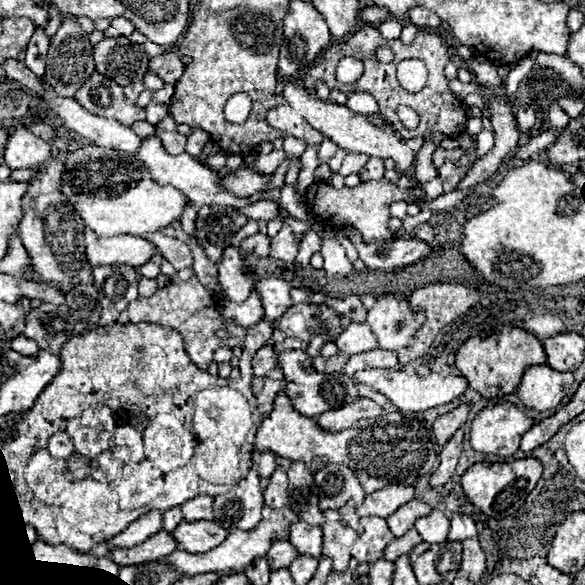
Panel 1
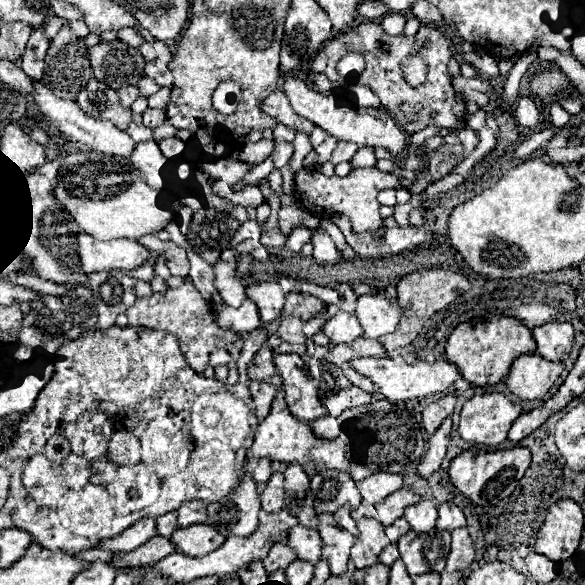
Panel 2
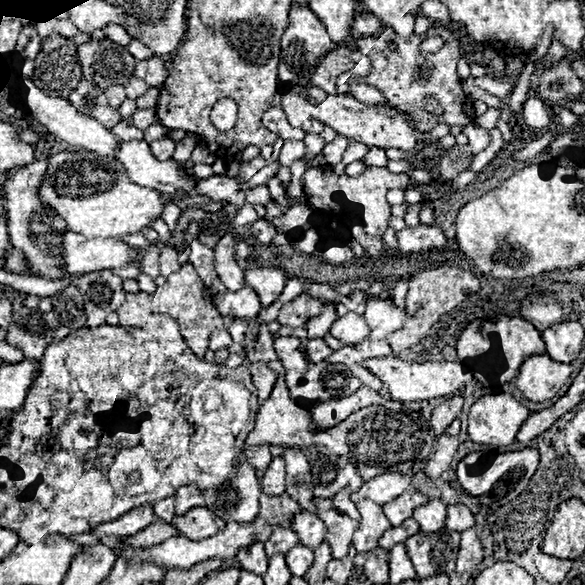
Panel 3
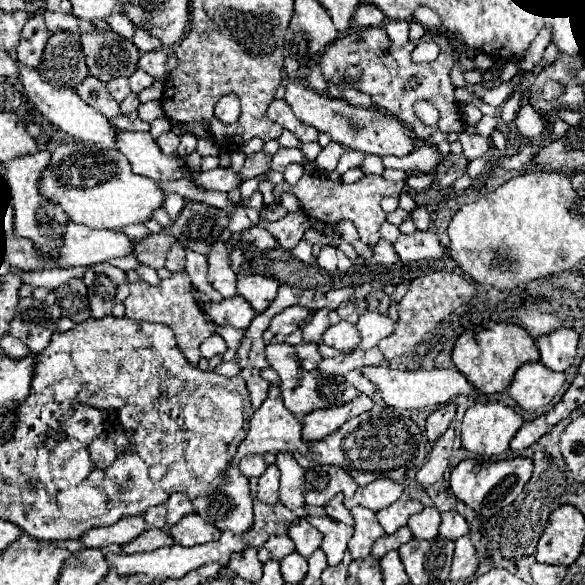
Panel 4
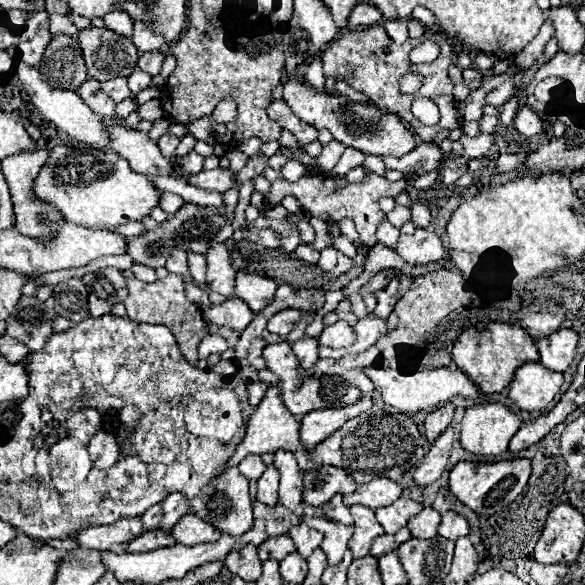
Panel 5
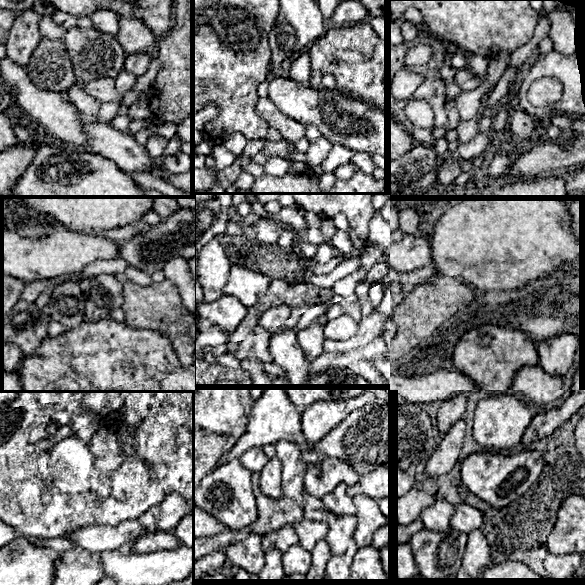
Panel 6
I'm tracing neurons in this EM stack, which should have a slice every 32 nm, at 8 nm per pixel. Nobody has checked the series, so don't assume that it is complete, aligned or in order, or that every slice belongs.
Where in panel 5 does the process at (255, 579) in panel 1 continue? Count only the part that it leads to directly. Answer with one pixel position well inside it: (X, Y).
(244, 564)

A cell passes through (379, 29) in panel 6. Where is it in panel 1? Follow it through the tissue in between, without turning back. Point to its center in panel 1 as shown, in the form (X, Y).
(390, 29)

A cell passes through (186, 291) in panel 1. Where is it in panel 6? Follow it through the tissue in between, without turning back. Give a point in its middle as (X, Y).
(159, 307)

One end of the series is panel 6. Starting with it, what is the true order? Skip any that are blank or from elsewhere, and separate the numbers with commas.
6, 5, 4, 3, 2, 1

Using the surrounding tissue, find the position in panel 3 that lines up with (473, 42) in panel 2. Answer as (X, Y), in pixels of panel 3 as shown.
(482, 42)

